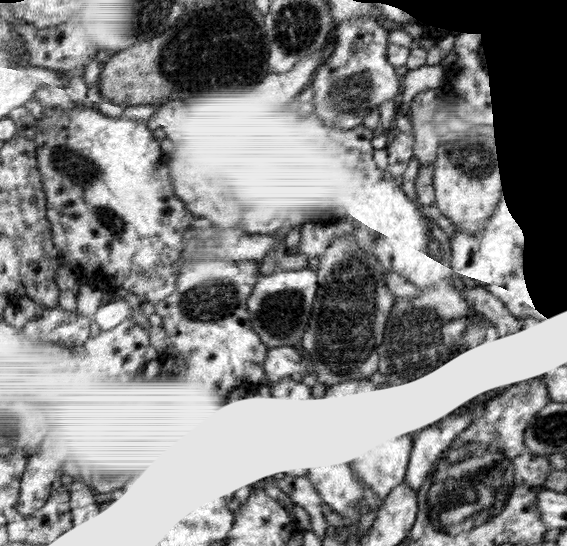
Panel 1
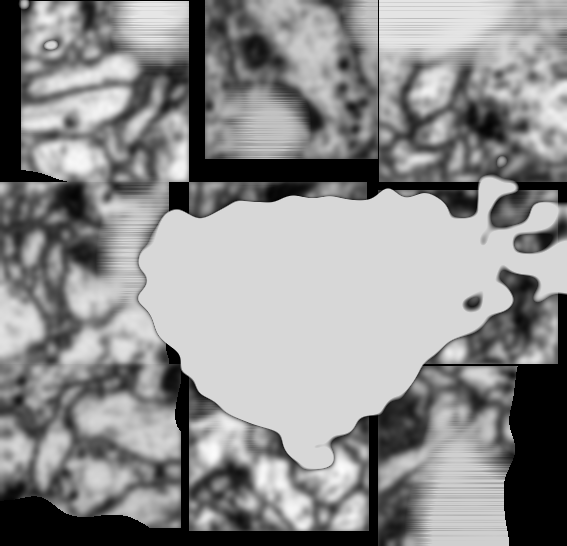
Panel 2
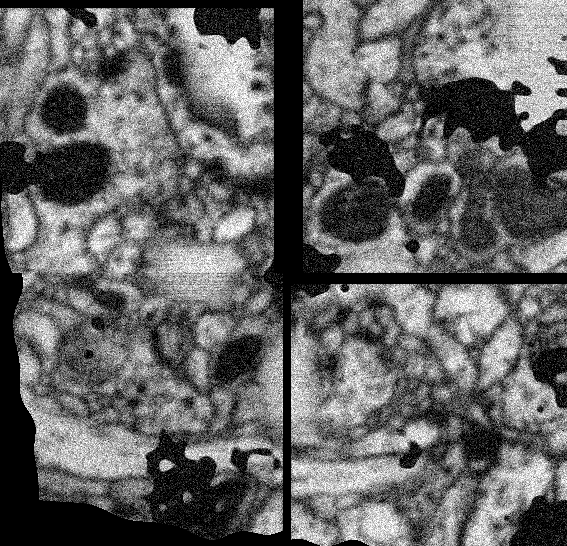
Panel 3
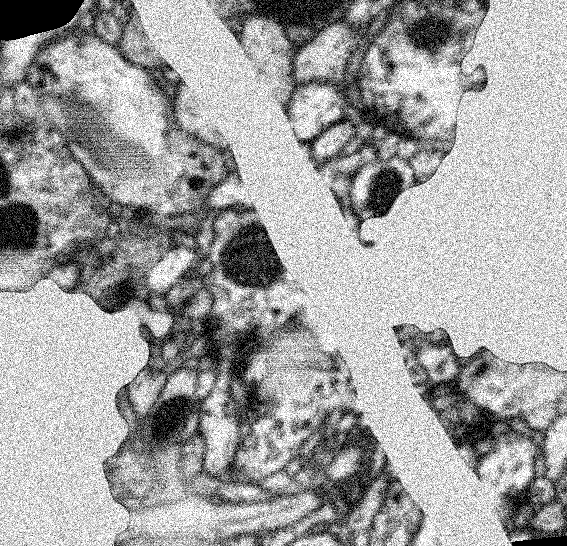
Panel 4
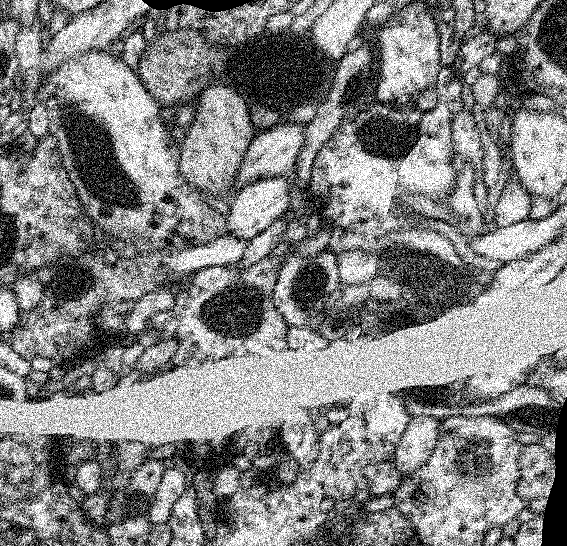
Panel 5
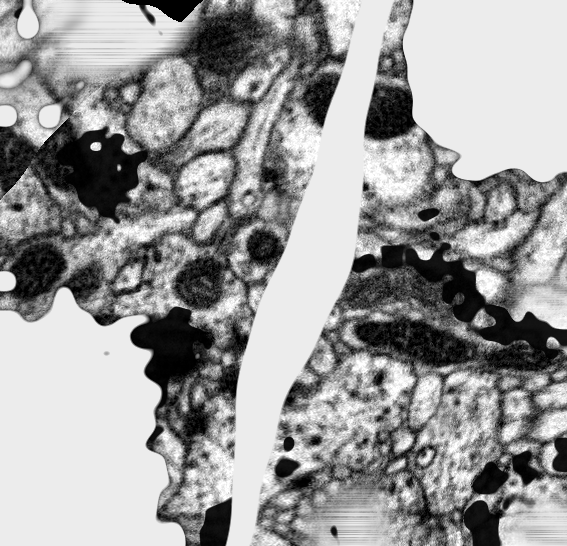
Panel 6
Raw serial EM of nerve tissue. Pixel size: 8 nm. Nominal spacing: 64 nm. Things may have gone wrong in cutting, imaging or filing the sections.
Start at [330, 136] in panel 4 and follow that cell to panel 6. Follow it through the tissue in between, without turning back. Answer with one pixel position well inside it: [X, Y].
[208, 223]

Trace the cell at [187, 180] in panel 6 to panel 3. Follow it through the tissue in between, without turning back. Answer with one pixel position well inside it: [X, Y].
[377, 63]

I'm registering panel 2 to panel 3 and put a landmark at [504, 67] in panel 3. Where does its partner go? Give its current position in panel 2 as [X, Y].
[554, 96]

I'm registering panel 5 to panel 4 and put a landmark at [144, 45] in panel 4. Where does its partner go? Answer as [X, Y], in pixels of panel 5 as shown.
[168, 79]

